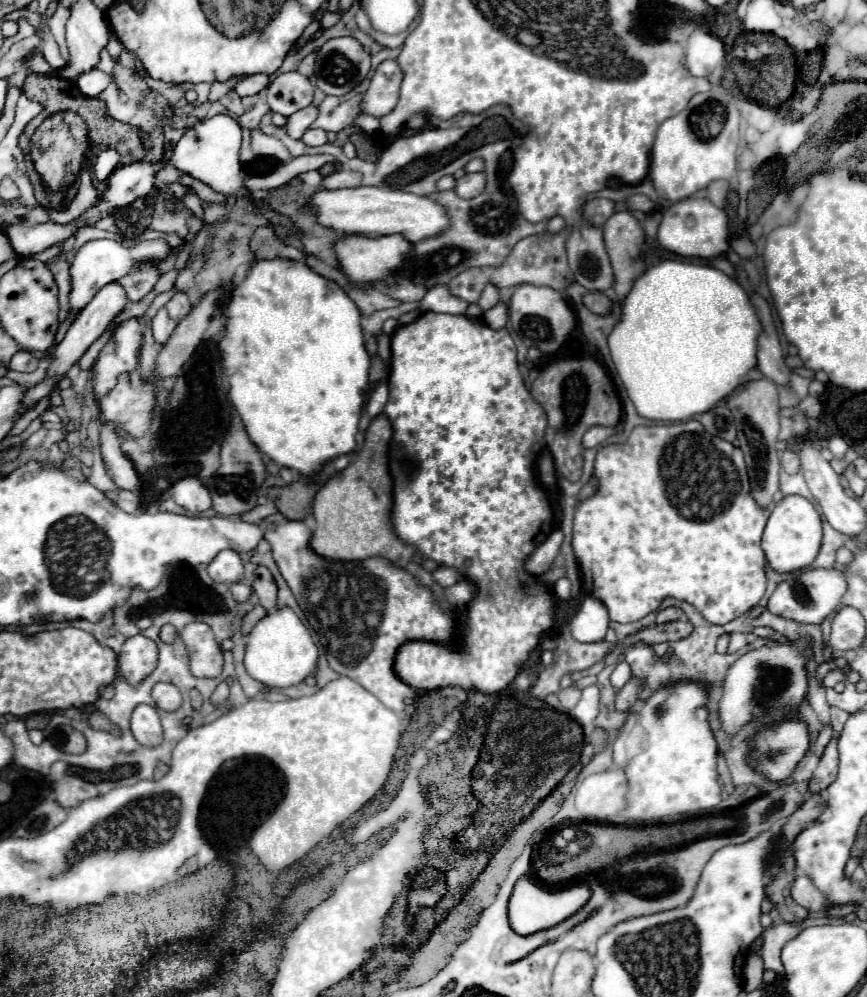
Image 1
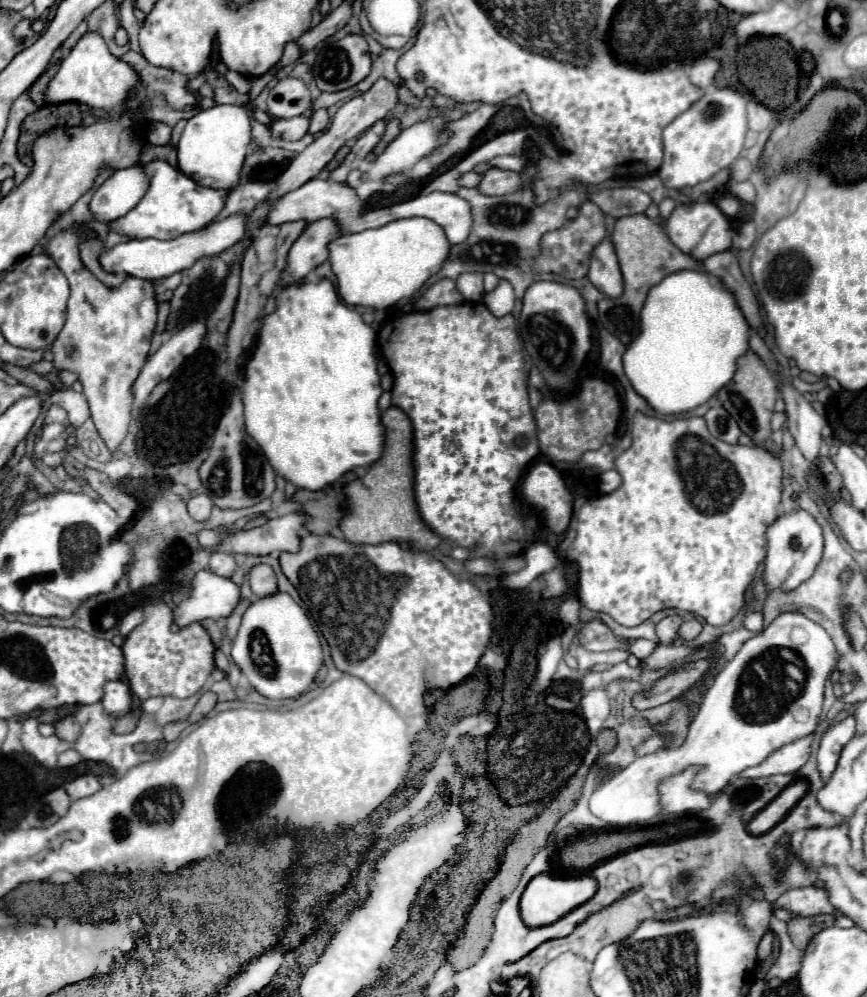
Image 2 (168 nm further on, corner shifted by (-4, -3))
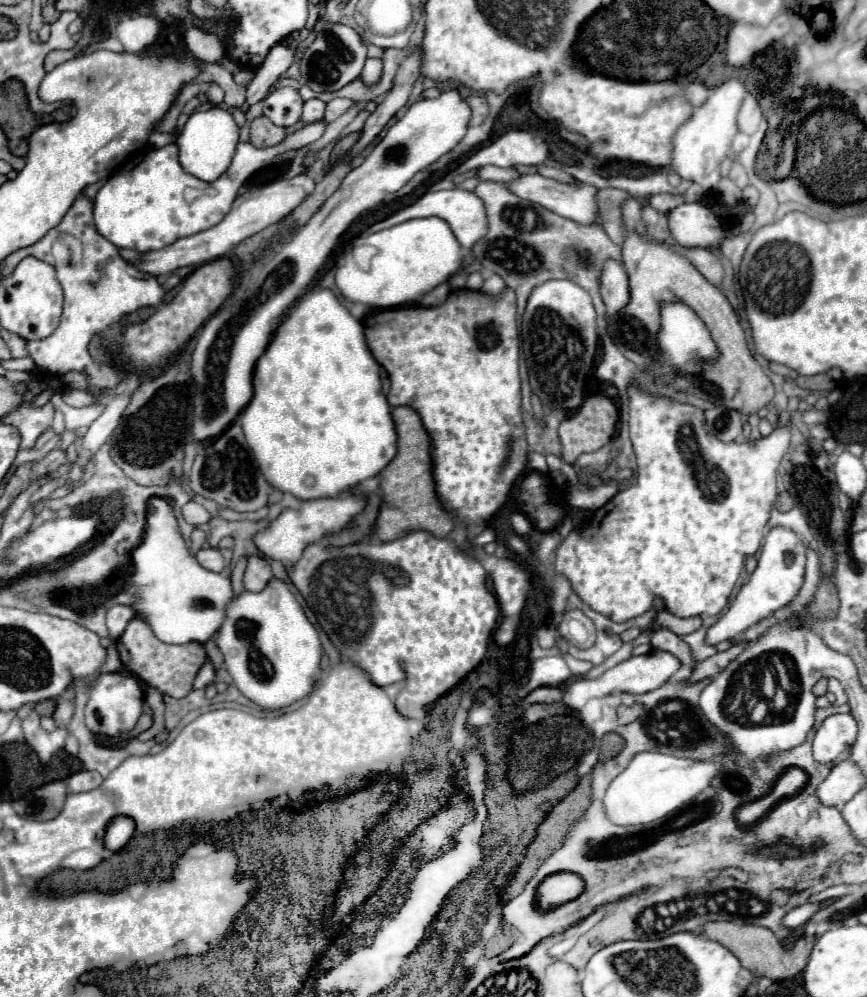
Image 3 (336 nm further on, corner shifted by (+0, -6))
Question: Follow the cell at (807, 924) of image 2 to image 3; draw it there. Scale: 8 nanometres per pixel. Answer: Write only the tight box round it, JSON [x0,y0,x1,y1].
[702,922,814,980]

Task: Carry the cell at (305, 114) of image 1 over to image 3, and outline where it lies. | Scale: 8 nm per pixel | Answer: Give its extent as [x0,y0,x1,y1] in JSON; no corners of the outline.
[250,116,286,148]

